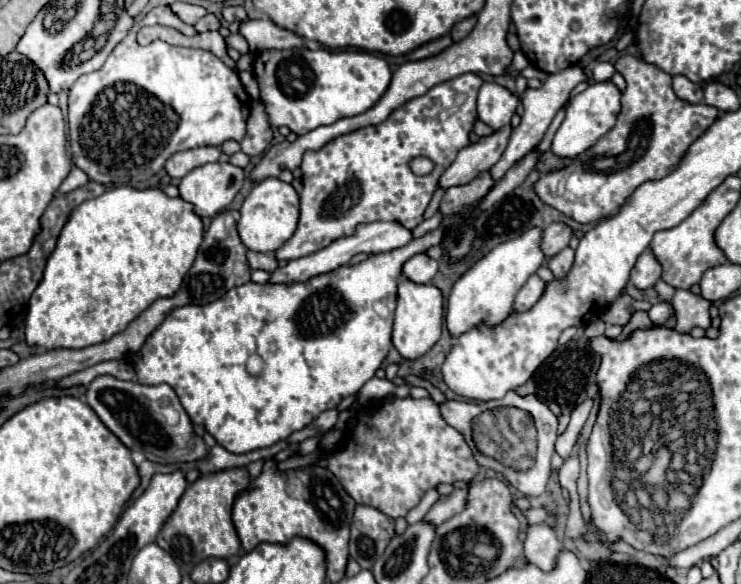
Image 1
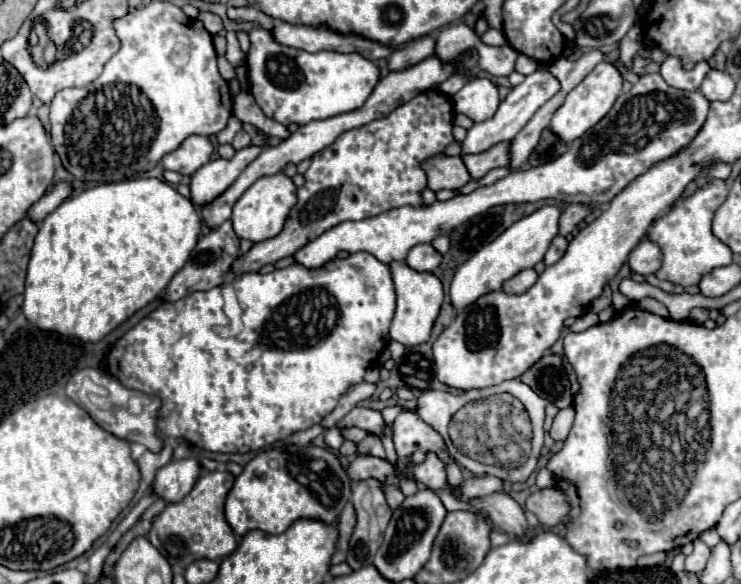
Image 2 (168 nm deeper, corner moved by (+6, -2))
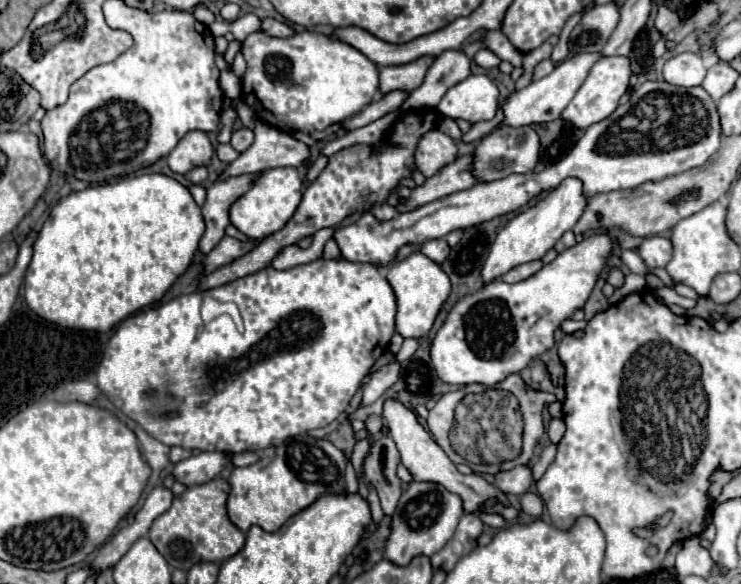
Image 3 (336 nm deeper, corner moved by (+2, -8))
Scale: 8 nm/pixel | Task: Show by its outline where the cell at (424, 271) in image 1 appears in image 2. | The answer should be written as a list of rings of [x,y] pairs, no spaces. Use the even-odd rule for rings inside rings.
[[[430,243],[416,245],[414,249],[410,249],[406,257],[406,263],[418,271],[434,271],[440,265],[440,261],[442,261],[442,255]]]

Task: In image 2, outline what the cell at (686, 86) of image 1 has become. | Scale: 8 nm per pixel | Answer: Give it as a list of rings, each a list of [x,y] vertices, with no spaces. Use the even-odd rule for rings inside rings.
[[[668,57],[660,67],[660,75],[668,85],[676,89],[686,89],[686,91],[698,89],[708,71],[710,71],[710,65],[706,61],[696,63],[692,69],[684,69],[680,57]]]

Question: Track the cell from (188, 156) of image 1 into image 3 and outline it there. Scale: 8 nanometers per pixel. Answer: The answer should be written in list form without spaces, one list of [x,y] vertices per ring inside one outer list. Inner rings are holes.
[[[190,131],[174,147],[174,151],[166,157],[166,161],[168,161],[168,167],[174,173],[184,175],[184,173],[188,173],[194,167],[208,165],[212,155],[214,155],[214,147],[212,147],[208,135],[202,133],[202,131]]]

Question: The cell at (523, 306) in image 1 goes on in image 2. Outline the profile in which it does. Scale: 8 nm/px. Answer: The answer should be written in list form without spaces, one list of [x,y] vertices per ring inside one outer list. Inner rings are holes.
[[[522,269],[514,277],[504,281],[502,289],[506,289],[506,293],[524,293],[526,289],[530,289],[530,285],[534,285],[536,279],[538,275],[534,269]]]

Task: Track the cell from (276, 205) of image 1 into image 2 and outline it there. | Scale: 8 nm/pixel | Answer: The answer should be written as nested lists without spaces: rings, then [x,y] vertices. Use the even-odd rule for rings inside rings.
[[[280,171],[276,175],[260,177],[252,187],[244,191],[244,195],[236,201],[232,209],[234,231],[240,239],[248,239],[252,243],[276,237],[282,231],[284,221],[294,205],[296,205],[296,185],[286,173]]]

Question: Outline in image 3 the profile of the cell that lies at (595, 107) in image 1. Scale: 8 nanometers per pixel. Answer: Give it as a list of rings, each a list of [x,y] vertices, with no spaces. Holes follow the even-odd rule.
[[[604,57],[600,59],[588,73],[586,81],[582,83],[582,87],[576,91],[574,99],[568,103],[568,107],[562,113],[562,119],[566,119],[568,123],[572,123],[578,129],[588,129],[594,123],[600,123],[602,119],[610,117],[618,103],[620,97],[624,95],[626,87],[628,87],[628,79],[630,79],[630,61],[628,57]]]

